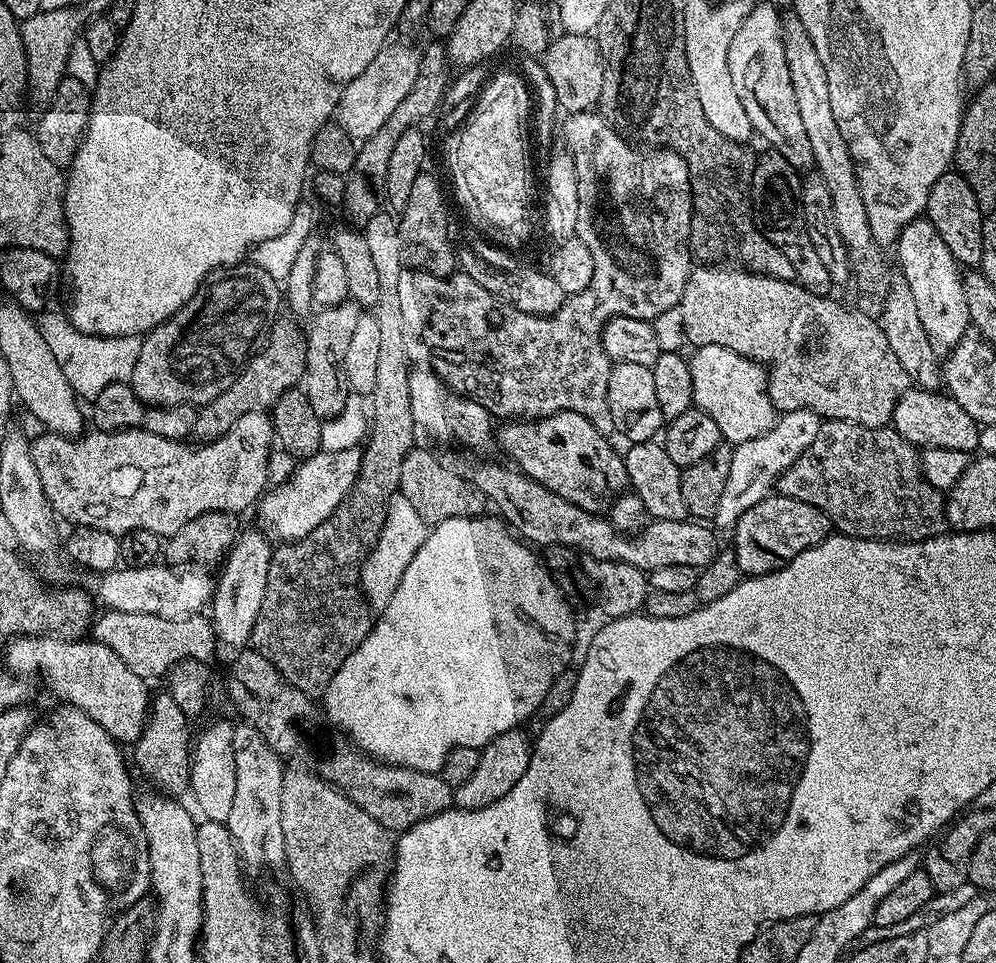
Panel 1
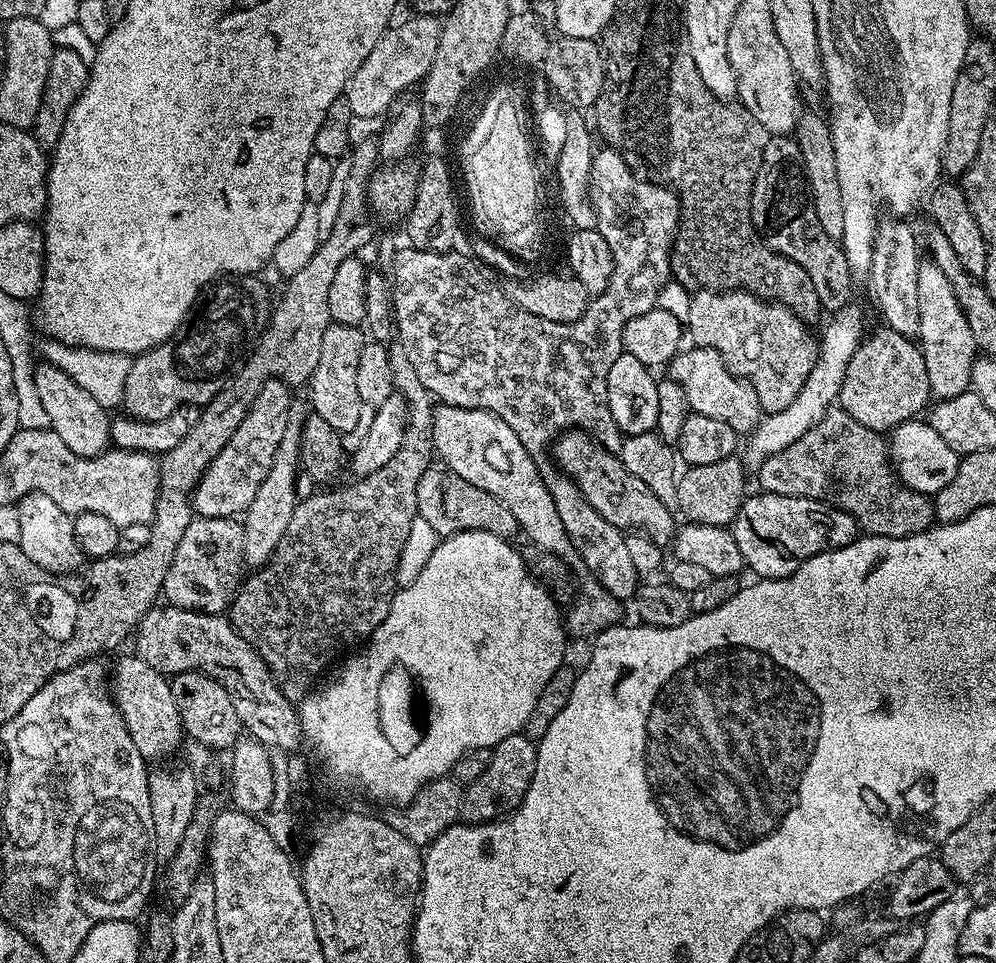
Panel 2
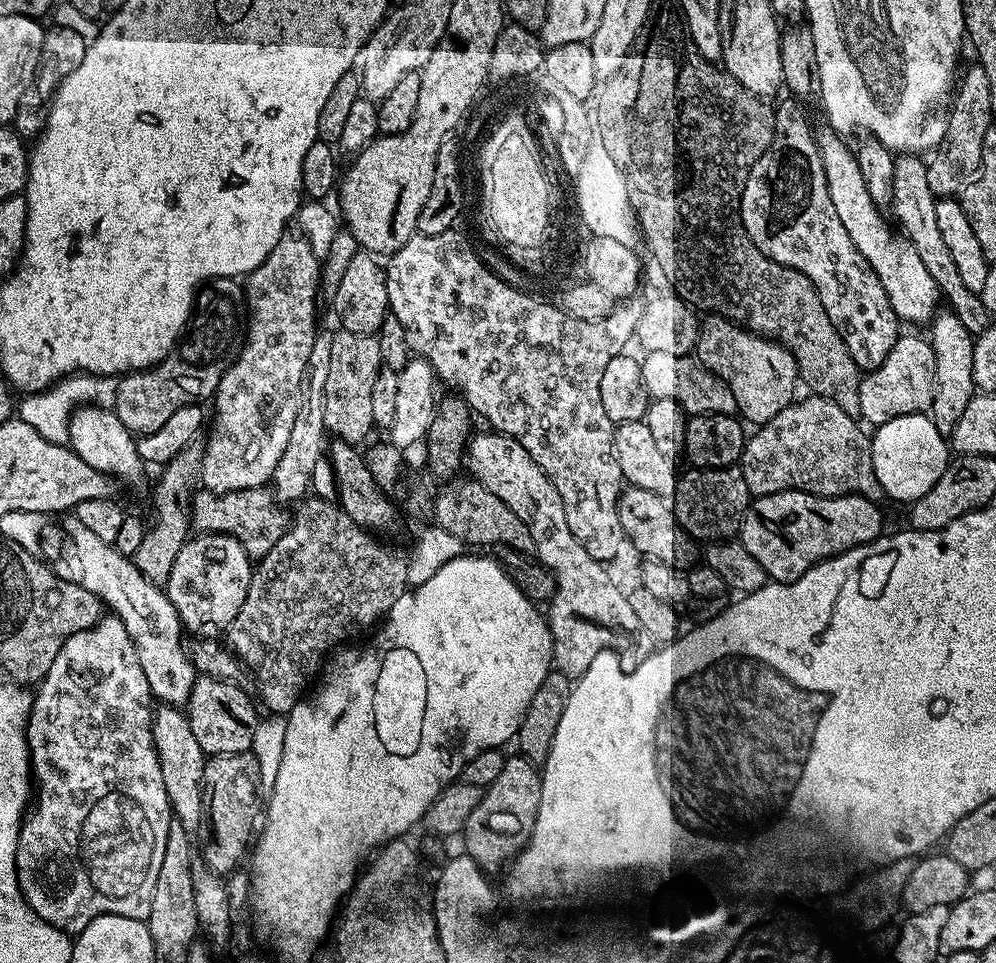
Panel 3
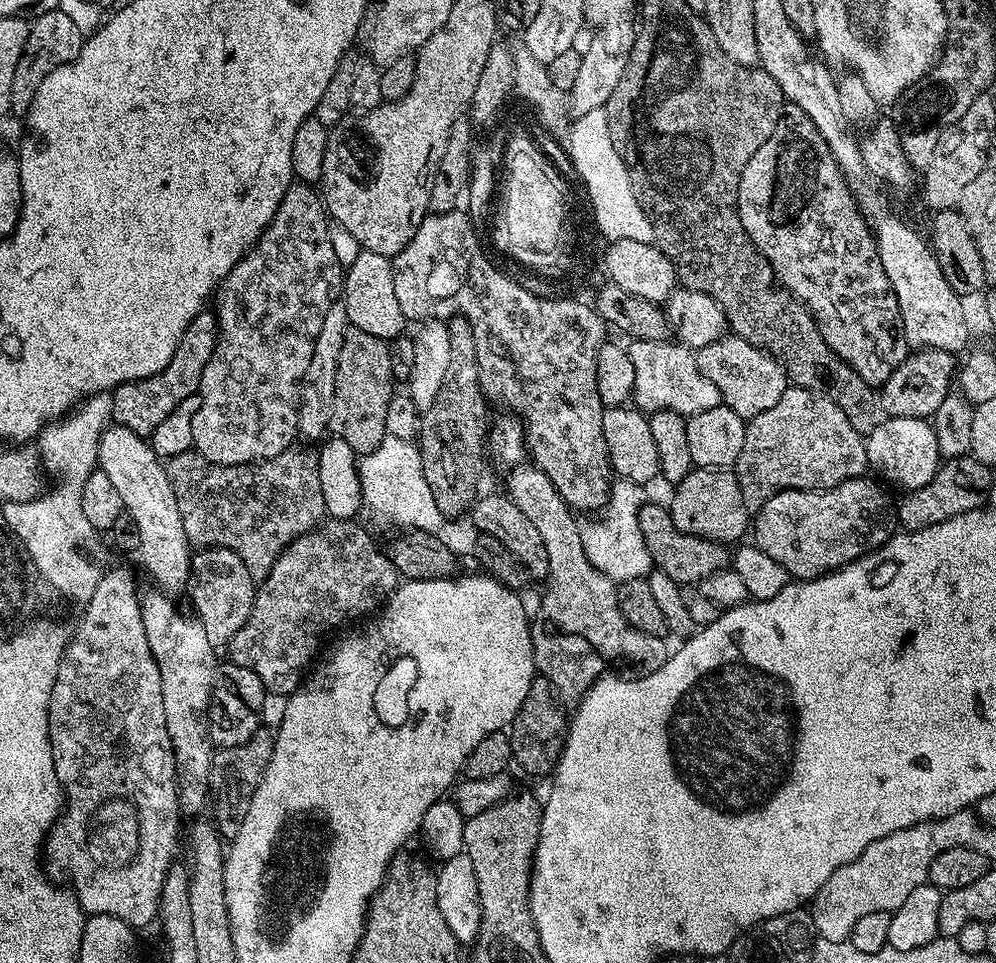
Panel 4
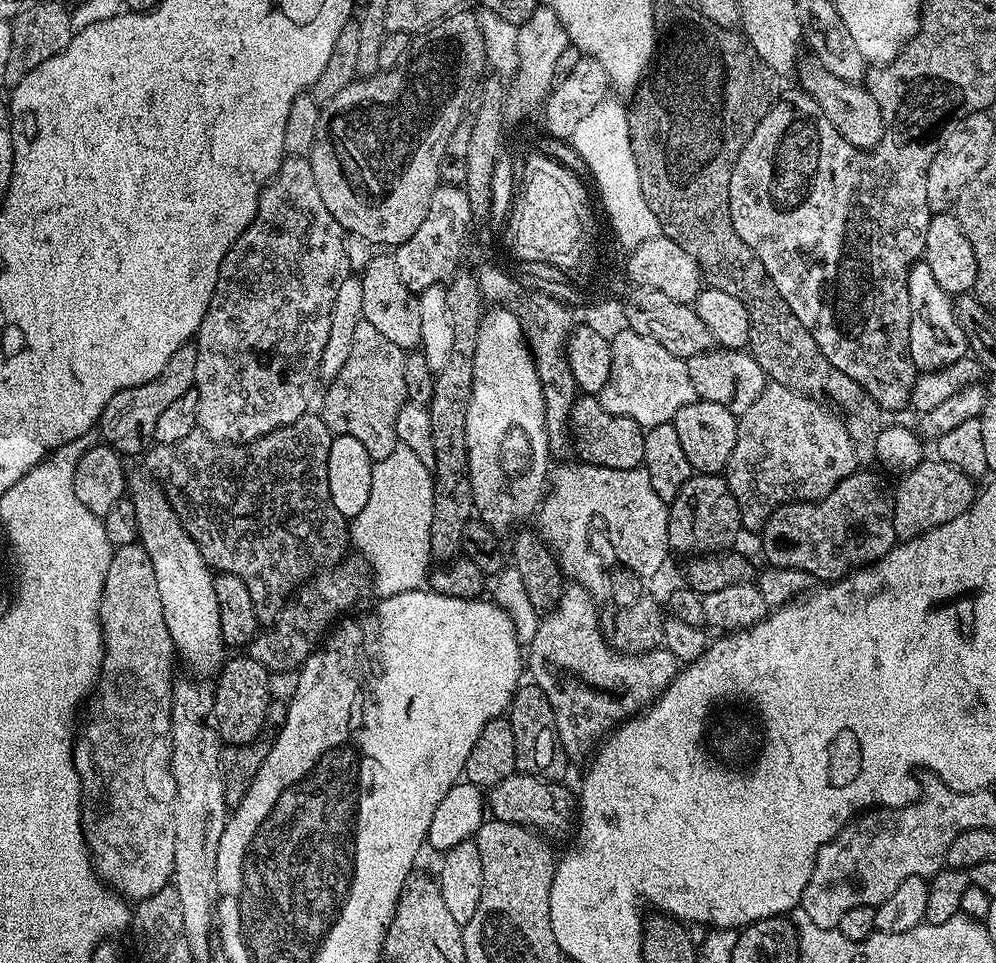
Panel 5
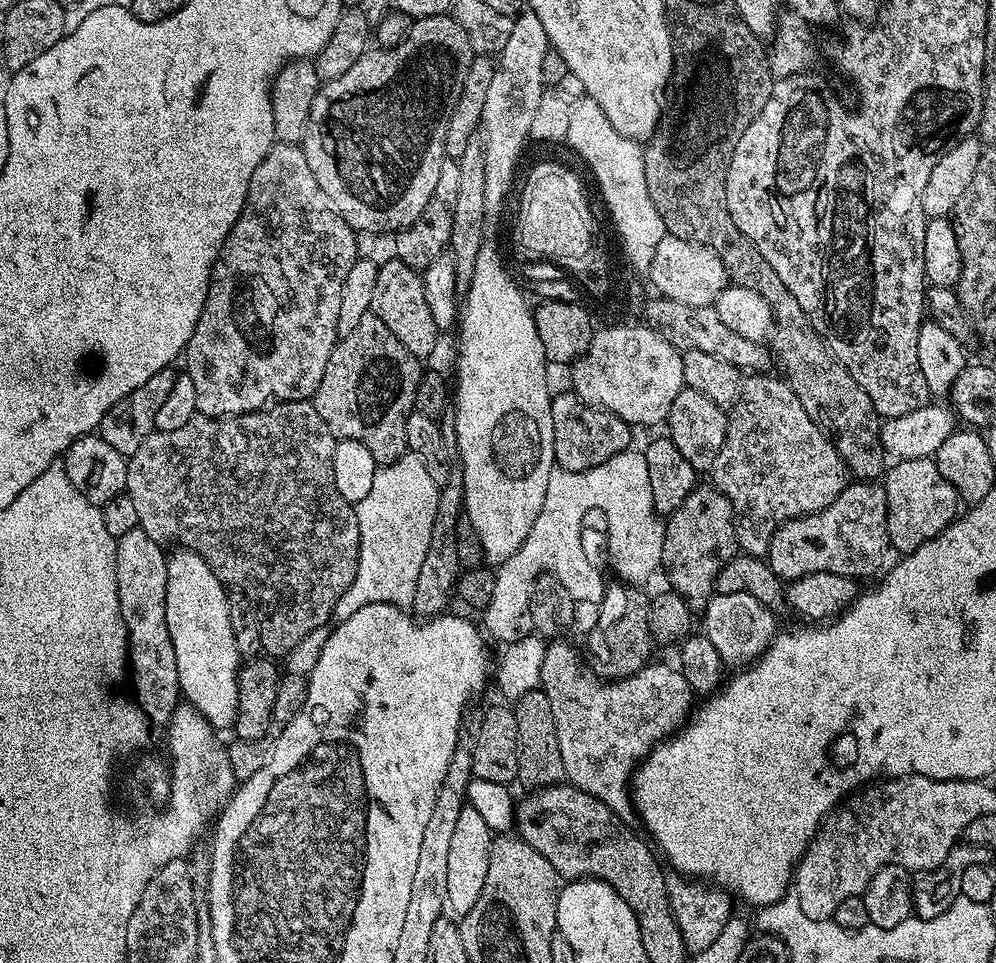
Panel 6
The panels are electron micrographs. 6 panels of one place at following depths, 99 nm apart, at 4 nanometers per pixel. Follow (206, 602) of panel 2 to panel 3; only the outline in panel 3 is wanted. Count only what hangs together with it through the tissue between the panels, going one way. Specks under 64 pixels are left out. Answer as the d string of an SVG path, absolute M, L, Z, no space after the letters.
M200 532L193 535L178 550L178 558L174 558L174 570L170 570L170 578L166 585L168 597L174 602L174 608L180 615L180 623L189 631L200 630L203 637L211 637L216 631L227 629L228 625L238 618L238 610L242 610L242 602L246 602L246 594L250 590L250 582L254 571L253 561L246 554L242 542L233 536L221 532Z

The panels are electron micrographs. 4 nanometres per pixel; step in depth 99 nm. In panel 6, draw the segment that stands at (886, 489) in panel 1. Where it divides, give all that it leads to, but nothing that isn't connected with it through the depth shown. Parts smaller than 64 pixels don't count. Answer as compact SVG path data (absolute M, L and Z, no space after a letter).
M748 374L743 377L736 405L728 412L726 442L722 442L710 479L732 504L739 551L745 556L764 558L774 534L787 520L826 510L850 482L850 473L825 432L802 410L802 402L798 402L789 384L775 380L772 374Z

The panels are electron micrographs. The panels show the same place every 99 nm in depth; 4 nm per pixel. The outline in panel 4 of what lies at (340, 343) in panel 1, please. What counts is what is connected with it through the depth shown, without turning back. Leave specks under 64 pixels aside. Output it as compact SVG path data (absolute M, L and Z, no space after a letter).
M349 327L342 354L338 358L338 374L334 382L332 417L328 423L331 435L351 446L357 457L370 455L386 435L386 410L394 398L392 353L383 340L362 330Z

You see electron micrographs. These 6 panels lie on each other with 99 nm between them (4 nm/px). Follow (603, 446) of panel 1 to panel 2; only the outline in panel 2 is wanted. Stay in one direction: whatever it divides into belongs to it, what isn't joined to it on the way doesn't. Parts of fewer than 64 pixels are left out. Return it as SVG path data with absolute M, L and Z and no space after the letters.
M579 430L560 433L551 445L550 456L555 467L575 482L586 502L590 502L590 506L594 506L594 510L598 510L606 522L621 530L644 532L661 546L667 545L675 536L678 520L673 509L661 502L654 495L654 490L642 482L642 478L630 474L617 453L606 450L588 433Z

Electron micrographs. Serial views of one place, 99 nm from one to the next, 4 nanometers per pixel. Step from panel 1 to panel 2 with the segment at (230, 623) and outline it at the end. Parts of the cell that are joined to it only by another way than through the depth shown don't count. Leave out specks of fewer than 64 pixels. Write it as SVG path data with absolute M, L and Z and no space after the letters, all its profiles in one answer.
M300 402L293 403L288 412L286 430L282 434L282 442L278 442L278 450L274 454L274 462L262 482L258 486L258 494L254 494L254 502L250 502L247 512L243 513L242 523L244 536L242 537L242 550L244 551L244 564L249 569L261 568L272 556L278 542L286 534L290 526L290 518L294 514L298 499L296 496L296 477L300 463L300 435L306 408Z

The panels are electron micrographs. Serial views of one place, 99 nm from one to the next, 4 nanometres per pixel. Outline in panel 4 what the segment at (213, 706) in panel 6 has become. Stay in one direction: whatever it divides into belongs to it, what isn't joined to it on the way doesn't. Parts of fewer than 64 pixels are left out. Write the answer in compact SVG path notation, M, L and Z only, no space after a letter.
M119 426L104 429L98 446L99 471L110 478L122 497L127 516L138 525L140 551L138 559L152 575L157 589L177 594L189 587L192 574L193 549L182 526L182 514L178 514L178 498L174 498L174 486L170 486L167 467L161 457L154 454L151 443L145 437Z

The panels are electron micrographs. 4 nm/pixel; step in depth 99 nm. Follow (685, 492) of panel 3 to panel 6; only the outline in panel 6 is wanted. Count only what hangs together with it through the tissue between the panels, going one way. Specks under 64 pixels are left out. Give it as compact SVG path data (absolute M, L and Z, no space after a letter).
M697 486L667 517L664 525L664 541L662 542L662 572L668 575L671 591L679 594L693 606L700 606L713 595L716 579L722 570L738 554L736 542L736 518L732 515L732 504L714 486Z

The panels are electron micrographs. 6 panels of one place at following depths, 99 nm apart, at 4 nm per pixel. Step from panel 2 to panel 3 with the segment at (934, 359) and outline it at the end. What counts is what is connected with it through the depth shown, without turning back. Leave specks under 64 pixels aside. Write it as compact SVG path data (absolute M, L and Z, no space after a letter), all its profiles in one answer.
M951 310L941 311L931 321L931 328L930 343L936 355L936 393L930 415L933 422L938 426L938 430L948 434L958 422L958 418L962 418L966 406L970 406L972 397L978 392L972 373L974 336L973 333L966 330L966 326L962 326L962 322L958 322L958 318Z

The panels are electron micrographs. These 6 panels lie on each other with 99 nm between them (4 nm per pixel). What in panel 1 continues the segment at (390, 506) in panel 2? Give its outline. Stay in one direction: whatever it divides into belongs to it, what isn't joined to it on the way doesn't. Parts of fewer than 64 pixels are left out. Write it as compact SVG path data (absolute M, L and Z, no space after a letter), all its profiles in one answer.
M391 211L375 212L362 226L366 246L370 250L376 273L378 274L378 302L374 306L374 315L378 322L380 341L378 342L378 374L374 381L374 390L370 397L370 435L363 447L360 457L360 473L356 476L350 494L336 507L334 514L322 522L322 526L310 530L306 538L285 543L272 553L272 565L268 571L266 590L262 598L262 610L254 622L250 641L251 647L261 652L268 661L282 674L290 686L301 690L302 694L318 698L324 693L330 679L336 673L332 668L332 600L340 604L340 610L346 614L360 612L362 618L374 618L364 599L360 587L360 565L369 552L377 547L380 531L388 511L388 504L397 495L400 487L402 458L412 451L412 428L414 421L410 410L410 386L408 373L410 361L406 354L406 342L402 334L402 309L398 307L398 278L402 271L398 230L400 225Z

